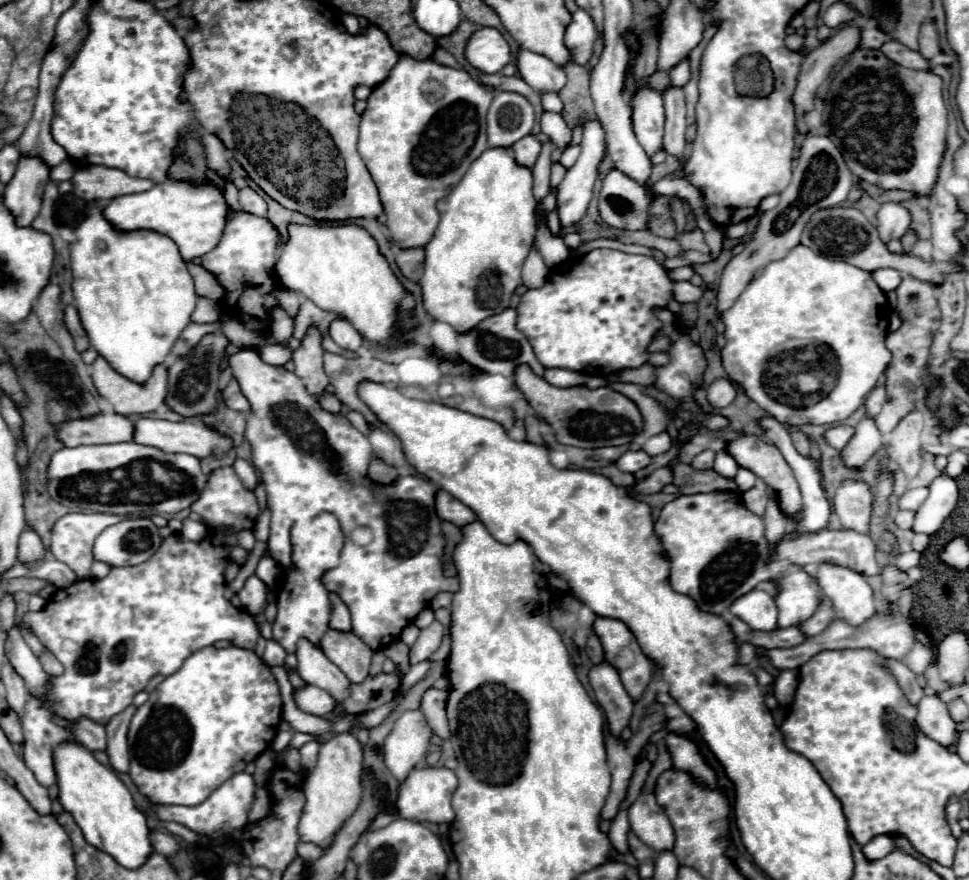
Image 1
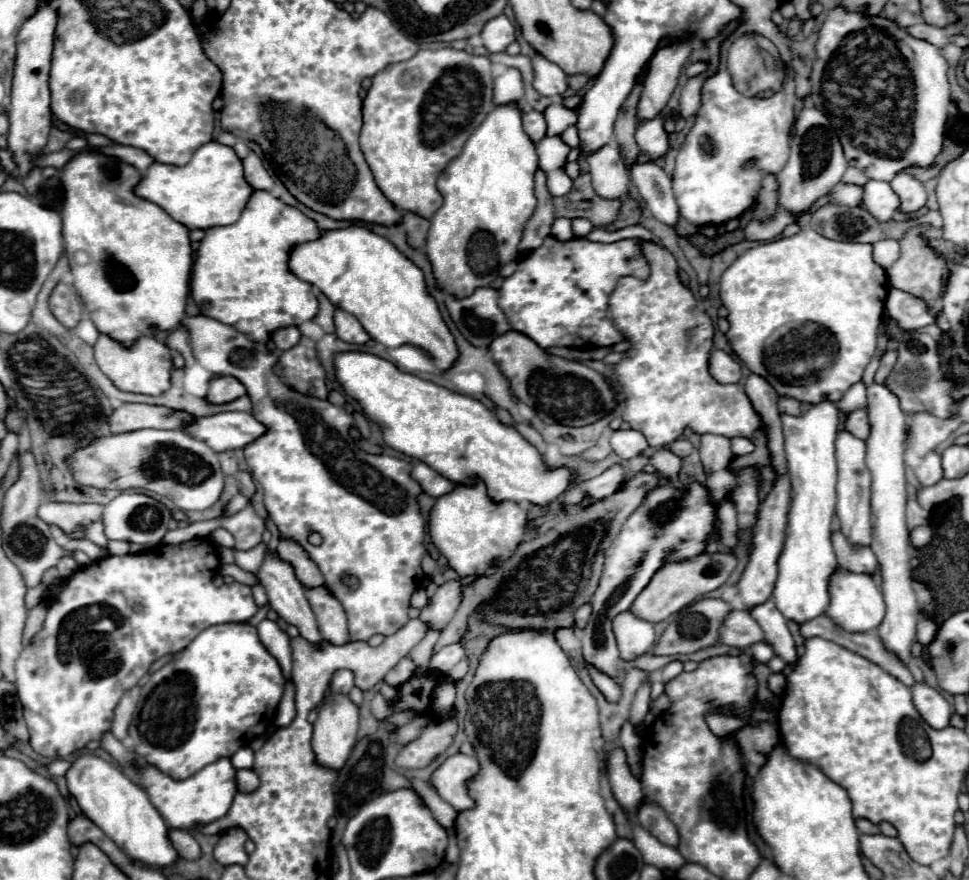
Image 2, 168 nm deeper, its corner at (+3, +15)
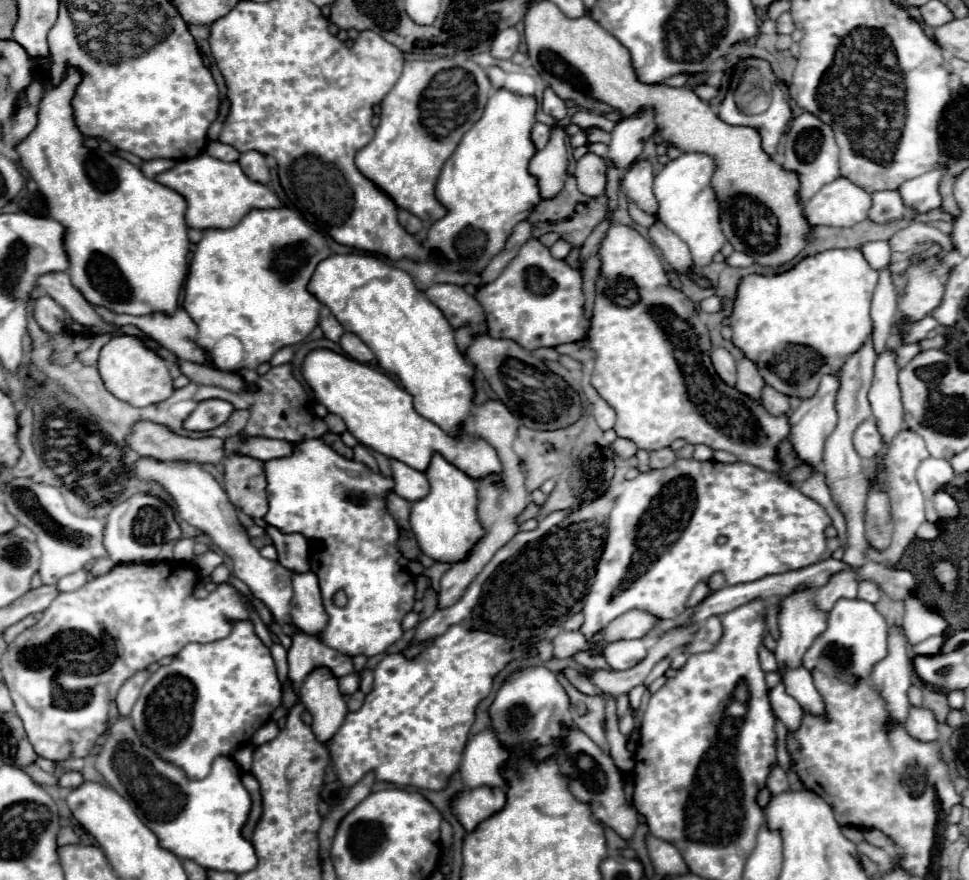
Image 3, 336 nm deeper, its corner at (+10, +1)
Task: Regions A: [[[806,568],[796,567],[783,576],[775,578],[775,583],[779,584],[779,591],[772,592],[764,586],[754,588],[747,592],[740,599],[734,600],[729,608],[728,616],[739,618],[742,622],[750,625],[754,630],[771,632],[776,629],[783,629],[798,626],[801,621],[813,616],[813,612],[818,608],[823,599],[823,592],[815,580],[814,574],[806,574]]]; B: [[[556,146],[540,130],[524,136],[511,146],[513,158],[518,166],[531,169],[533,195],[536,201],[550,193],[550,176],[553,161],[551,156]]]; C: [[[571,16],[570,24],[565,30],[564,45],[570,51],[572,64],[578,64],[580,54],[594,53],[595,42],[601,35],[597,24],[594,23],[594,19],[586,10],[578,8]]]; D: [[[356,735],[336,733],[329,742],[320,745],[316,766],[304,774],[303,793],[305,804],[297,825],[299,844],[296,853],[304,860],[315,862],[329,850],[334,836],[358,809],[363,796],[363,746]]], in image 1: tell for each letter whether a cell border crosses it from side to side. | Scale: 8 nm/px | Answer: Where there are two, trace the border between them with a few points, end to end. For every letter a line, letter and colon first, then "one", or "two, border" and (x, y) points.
A: two, border (774, 592), (773, 600), (778, 612), (776, 619), (777, 628)
B: two, border (534, 132), (533, 134), (540, 145), (540, 150), (531, 169)
C: one
D: two, border (299, 841), (313, 841), (325, 850)

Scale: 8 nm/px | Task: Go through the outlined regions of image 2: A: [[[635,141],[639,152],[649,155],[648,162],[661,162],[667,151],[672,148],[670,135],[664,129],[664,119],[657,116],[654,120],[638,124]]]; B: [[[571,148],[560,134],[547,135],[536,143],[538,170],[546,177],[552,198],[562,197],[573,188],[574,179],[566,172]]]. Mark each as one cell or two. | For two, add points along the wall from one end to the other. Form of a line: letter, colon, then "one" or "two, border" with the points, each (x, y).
A: one
B: one

